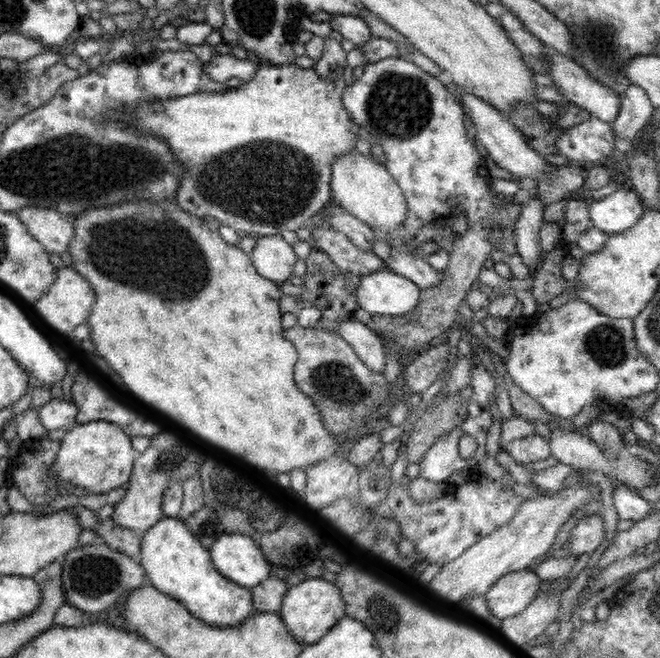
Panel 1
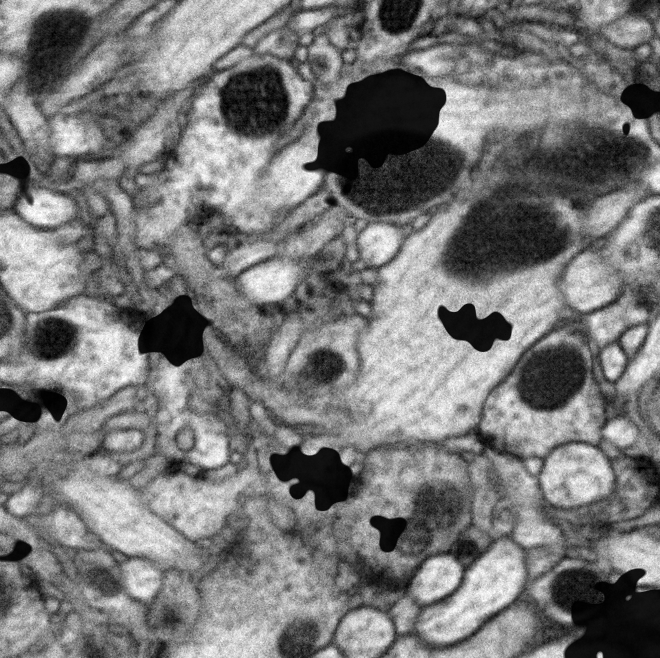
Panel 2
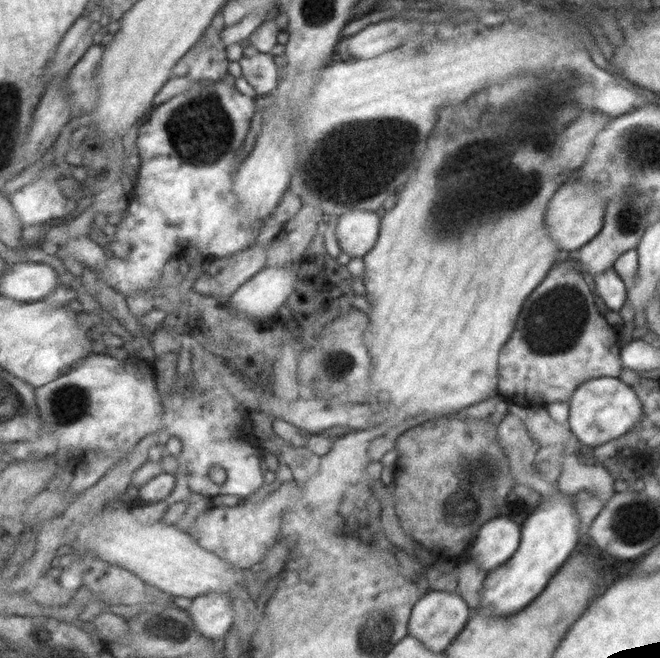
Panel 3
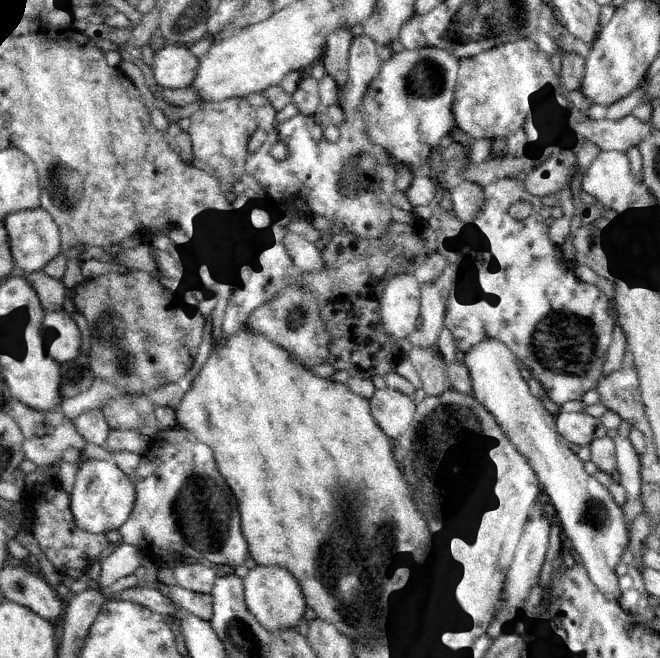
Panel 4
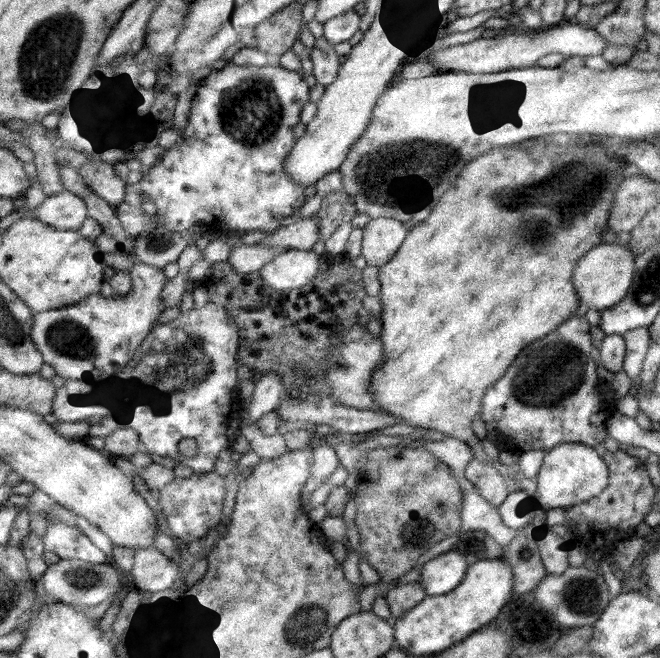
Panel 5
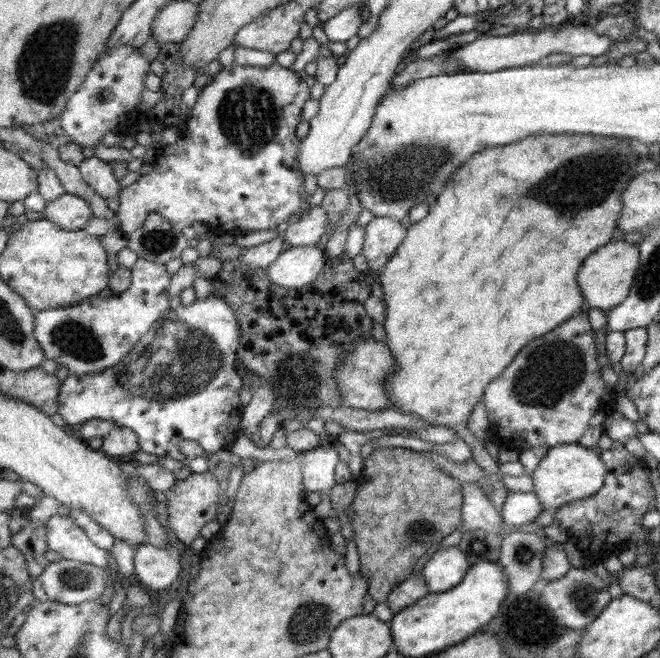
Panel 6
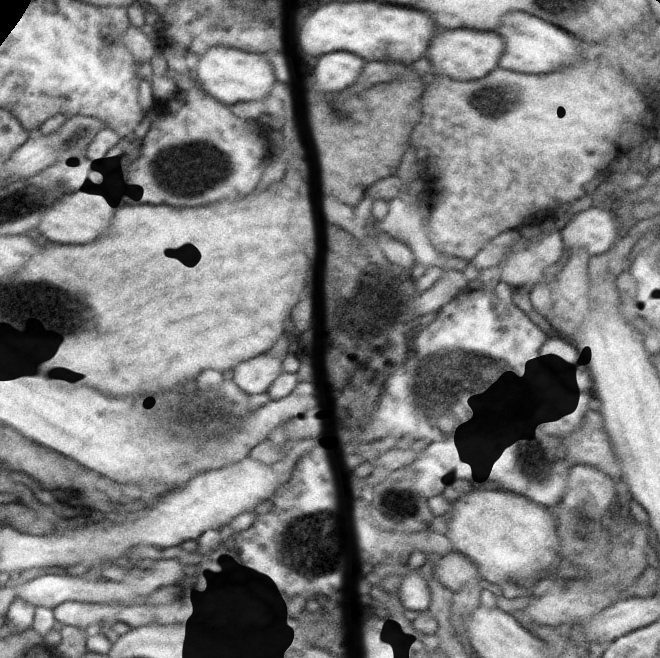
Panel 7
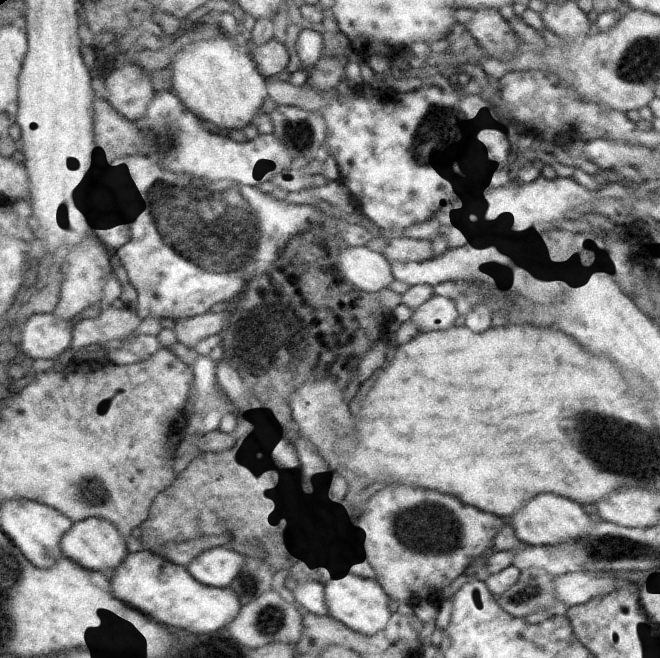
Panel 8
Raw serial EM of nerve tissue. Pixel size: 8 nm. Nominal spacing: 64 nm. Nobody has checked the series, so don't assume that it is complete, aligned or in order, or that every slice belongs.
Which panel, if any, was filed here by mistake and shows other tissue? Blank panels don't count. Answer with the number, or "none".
none

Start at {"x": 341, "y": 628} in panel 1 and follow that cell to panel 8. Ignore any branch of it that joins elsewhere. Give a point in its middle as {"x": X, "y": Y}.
{"x": 34, "y": 530}

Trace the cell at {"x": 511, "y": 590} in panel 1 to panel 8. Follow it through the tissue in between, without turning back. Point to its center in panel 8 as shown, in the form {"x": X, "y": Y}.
{"x": 45, "y": 336}

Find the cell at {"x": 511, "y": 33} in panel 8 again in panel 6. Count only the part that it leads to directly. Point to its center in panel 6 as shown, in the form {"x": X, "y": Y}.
{"x": 172, "y": 24}

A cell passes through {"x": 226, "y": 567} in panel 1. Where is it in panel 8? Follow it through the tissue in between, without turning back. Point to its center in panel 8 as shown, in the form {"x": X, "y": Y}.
{"x": 217, "y": 568}

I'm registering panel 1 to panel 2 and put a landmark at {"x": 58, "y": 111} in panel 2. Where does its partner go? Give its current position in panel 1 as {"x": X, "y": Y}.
{"x": 597, "y": 116}

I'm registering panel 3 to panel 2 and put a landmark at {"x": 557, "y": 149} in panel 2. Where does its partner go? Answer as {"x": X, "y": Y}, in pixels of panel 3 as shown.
{"x": 506, "y": 99}

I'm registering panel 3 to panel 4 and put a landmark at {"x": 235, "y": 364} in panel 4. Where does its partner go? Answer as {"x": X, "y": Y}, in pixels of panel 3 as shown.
{"x": 415, "y": 384}

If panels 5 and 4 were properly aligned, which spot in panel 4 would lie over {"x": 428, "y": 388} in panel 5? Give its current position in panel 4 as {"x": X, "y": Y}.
{"x": 238, "y": 396}

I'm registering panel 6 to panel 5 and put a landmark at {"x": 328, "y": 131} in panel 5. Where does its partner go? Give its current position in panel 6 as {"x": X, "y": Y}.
{"x": 328, "y": 131}

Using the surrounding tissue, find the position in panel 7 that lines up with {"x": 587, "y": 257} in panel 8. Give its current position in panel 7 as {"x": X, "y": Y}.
{"x": 120, "y": 478}

